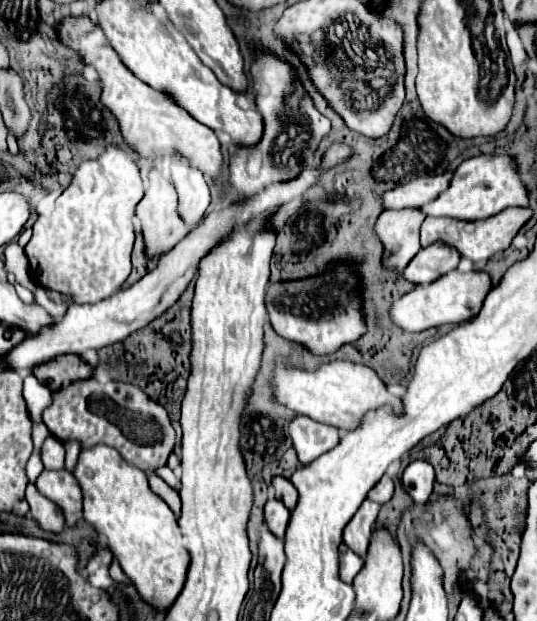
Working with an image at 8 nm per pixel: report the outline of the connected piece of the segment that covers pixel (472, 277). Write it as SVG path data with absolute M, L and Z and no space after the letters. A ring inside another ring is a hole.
M449 272L445 276L441 276L439 280L431 282L431 284L421 284L415 286L411 292L403 294L399 300L395 300L389 308L389 322L399 328L401 332L423 332L427 328L435 328L441 324L459 324L465 322L469 318L473 318L487 292L489 292L489 276L485 272Z

